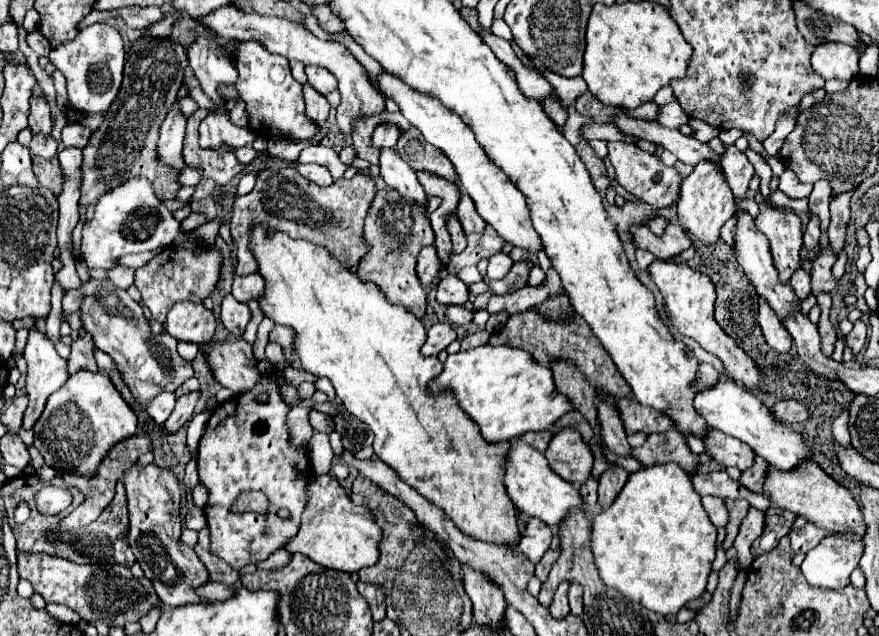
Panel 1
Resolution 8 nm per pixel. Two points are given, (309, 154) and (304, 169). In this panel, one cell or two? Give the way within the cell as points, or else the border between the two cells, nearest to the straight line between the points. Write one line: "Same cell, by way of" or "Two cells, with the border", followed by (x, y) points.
Two cells, with the border (299, 163), (314, 163), (325, 166), (330, 171), (331, 177), (335, 181)

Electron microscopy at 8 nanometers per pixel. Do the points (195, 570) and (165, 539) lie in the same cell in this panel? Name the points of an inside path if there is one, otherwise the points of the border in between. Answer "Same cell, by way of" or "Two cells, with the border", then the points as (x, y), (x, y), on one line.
Same cell, by way of (186, 563)

